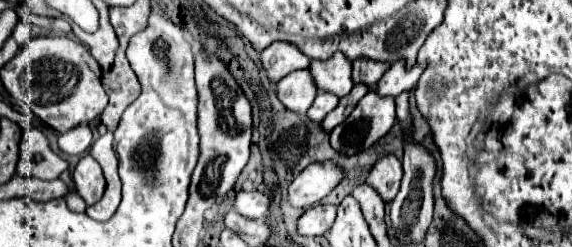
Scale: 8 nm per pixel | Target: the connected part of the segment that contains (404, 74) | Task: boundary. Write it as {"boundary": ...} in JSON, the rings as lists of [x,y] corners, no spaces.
{"boundary":[[[393,63],[389,71],[381,77],[381,81],[375,85],[375,93],[381,97],[397,97],[403,91],[411,91],[421,77],[421,71],[425,67],[415,65],[409,71],[405,71],[403,63]]]}

